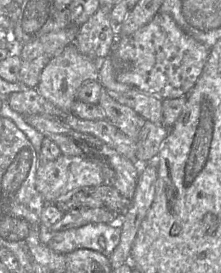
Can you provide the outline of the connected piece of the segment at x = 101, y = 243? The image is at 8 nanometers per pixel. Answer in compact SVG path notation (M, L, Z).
M41 222L40 240L53 251L66 254L77 249L90 249L109 257L121 239L121 227L118 223L89 223L78 228L53 231L51 226Z

